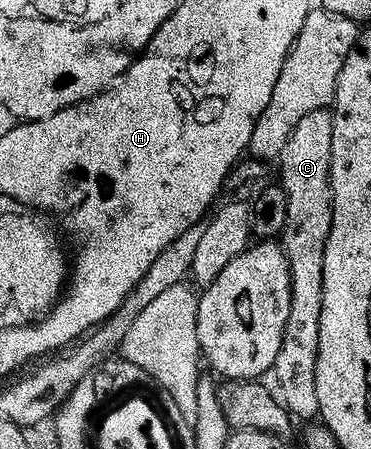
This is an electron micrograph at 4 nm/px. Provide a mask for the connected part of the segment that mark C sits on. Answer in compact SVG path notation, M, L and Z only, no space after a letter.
M325 109L310 113L294 129L286 149L278 160L279 182L288 198L288 216L282 236L282 246L292 274L292 304L290 321L282 349L274 368L275 386L289 415L297 420L312 421L320 414L318 405L318 341L322 329L322 297L326 269L326 241L334 221L332 208L332 154L334 153L334 121L332 111Z

